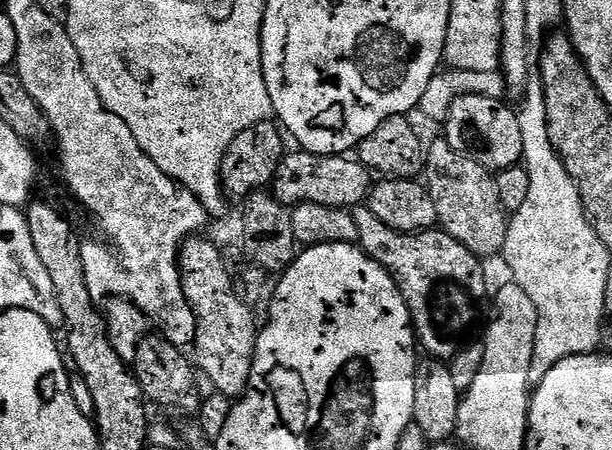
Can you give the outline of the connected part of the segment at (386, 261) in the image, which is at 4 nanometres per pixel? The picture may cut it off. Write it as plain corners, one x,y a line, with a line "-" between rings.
366,204
356,205
353,214
359,232
359,248
394,277
411,312
422,352
424,349
435,357
431,359
450,362
478,334
475,332
484,328
483,308
489,305
484,262
448,233
398,233
393,227
385,227

